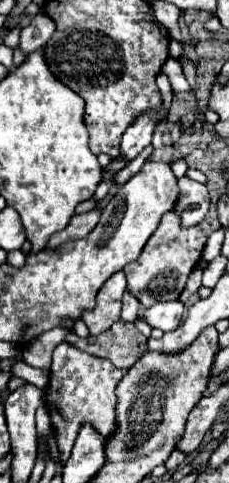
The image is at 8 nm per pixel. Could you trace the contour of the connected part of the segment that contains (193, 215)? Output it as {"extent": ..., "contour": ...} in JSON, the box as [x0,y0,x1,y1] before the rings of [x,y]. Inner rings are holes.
{"extent":[174,177,210,227],"contour":[[[182,177],[178,179],[178,187],[180,187],[180,201],[176,203],[174,211],[180,213],[184,227],[198,225],[210,207],[210,195],[206,185]]]}

